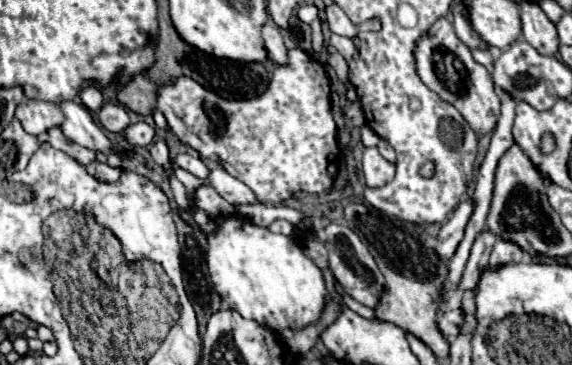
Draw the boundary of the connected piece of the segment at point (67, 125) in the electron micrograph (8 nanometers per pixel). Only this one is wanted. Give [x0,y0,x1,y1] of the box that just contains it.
[60,102,116,156]

